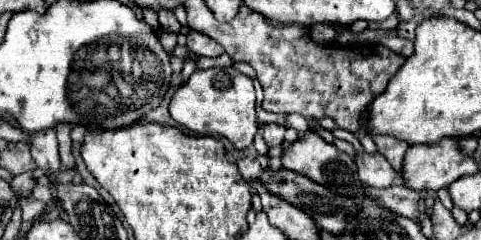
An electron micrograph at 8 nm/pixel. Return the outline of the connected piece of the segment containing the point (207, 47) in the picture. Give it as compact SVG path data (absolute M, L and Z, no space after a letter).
M196 30L188 32L188 36L186 36L186 46L188 46L188 50L190 50L192 54L196 54L196 56L212 56L212 58L216 58L216 56L220 56L220 54L224 52L224 48L222 48L216 40L212 40L212 38L208 38L206 34L196 32Z

